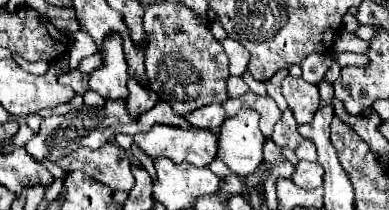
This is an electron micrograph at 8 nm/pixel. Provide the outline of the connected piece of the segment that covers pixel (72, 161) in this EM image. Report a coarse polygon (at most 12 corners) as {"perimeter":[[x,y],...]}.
{"perimeter":[[116,144],[78,149],[58,160],[112,190],[130,190],[128,154]]}

